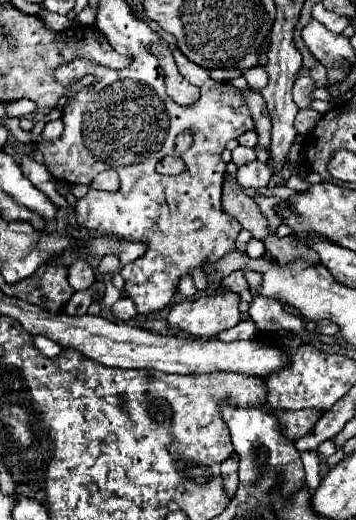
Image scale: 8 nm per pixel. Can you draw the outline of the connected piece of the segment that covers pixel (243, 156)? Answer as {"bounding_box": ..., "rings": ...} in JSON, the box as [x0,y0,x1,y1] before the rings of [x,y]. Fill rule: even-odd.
{"bounding_box":[233,145,255,165],"rings":[[[239,145],[237,149],[233,149],[233,163],[235,165],[241,165],[241,163],[247,163],[247,161],[253,161],[253,159],[255,159],[253,149],[247,149],[243,145]]]}

